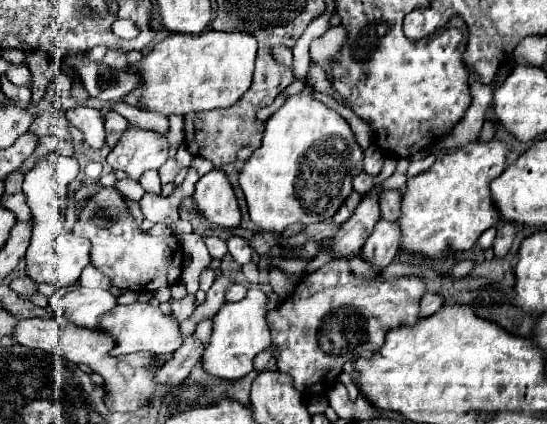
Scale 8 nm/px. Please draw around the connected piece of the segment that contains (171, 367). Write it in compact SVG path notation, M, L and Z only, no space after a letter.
M188 336L182 344L182 348L176 350L174 358L166 362L166 366L162 366L162 370L158 370L156 380L160 384L168 384L168 386L178 386L192 370L192 366L200 360L202 356L202 346L200 342L196 342L194 336Z

